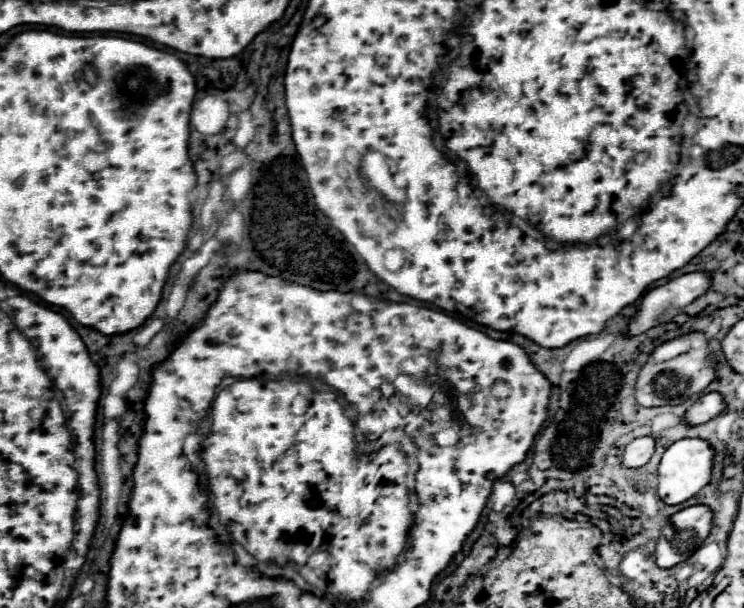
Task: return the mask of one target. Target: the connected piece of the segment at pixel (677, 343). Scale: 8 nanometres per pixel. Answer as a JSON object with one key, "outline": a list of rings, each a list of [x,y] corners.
{"outline":[[[704,332],[682,334],[670,342],[660,344],[650,360],[638,374],[636,382],[636,400],[642,406],[664,406],[664,404],[682,404],[690,396],[704,392],[704,388],[716,378],[716,360],[708,348],[708,336]]]}

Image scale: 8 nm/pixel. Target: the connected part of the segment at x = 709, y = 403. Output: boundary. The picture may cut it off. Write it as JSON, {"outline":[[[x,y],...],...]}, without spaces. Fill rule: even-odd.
{"outline":[[[710,392],[710,394],[700,396],[700,398],[688,408],[684,420],[686,420],[688,424],[692,424],[692,426],[704,424],[704,422],[712,420],[714,416],[718,416],[724,408],[726,408],[726,402],[724,402],[722,394]]]}

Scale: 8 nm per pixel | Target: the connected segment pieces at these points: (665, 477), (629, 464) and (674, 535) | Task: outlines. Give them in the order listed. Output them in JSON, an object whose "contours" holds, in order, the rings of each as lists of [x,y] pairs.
{"contours":[[[[684,438],[680,442],[674,442],[666,448],[662,462],[658,466],[658,496],[666,504],[680,504],[692,496],[696,496],[712,476],[714,466],[714,448],[708,440],[702,438]]],[[[652,436],[636,438],[634,442],[630,442],[626,446],[622,464],[626,468],[640,468],[640,466],[644,466],[650,460],[650,456],[654,454],[654,450],[656,450],[656,440]]],[[[704,504],[684,508],[670,516],[656,546],[656,564],[672,568],[688,560],[712,530],[712,510]]]]}

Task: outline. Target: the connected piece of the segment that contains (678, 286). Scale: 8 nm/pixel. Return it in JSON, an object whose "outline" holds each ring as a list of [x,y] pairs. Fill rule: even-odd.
{"outline":[[[690,272],[650,290],[630,320],[630,334],[642,334],[662,322],[670,322],[690,302],[706,294],[712,284],[708,272]]]}

